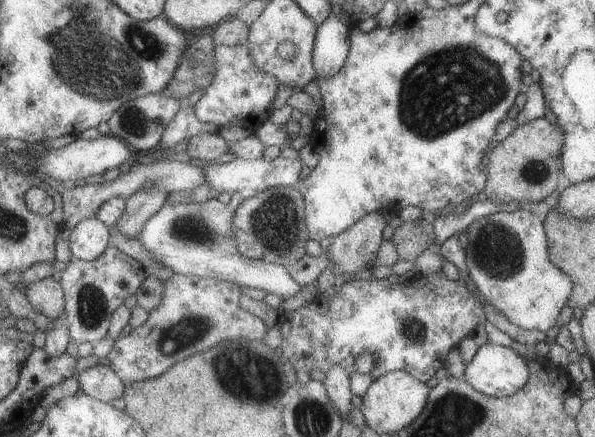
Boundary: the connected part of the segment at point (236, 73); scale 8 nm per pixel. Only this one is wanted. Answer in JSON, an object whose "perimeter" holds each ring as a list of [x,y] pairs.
{"perimeter":[[[217,44],[214,52],[213,80],[202,91],[201,98],[193,106],[196,118],[219,129],[239,126],[254,134],[256,127],[273,111],[272,100],[279,82],[271,74],[257,70],[246,44]]]}

